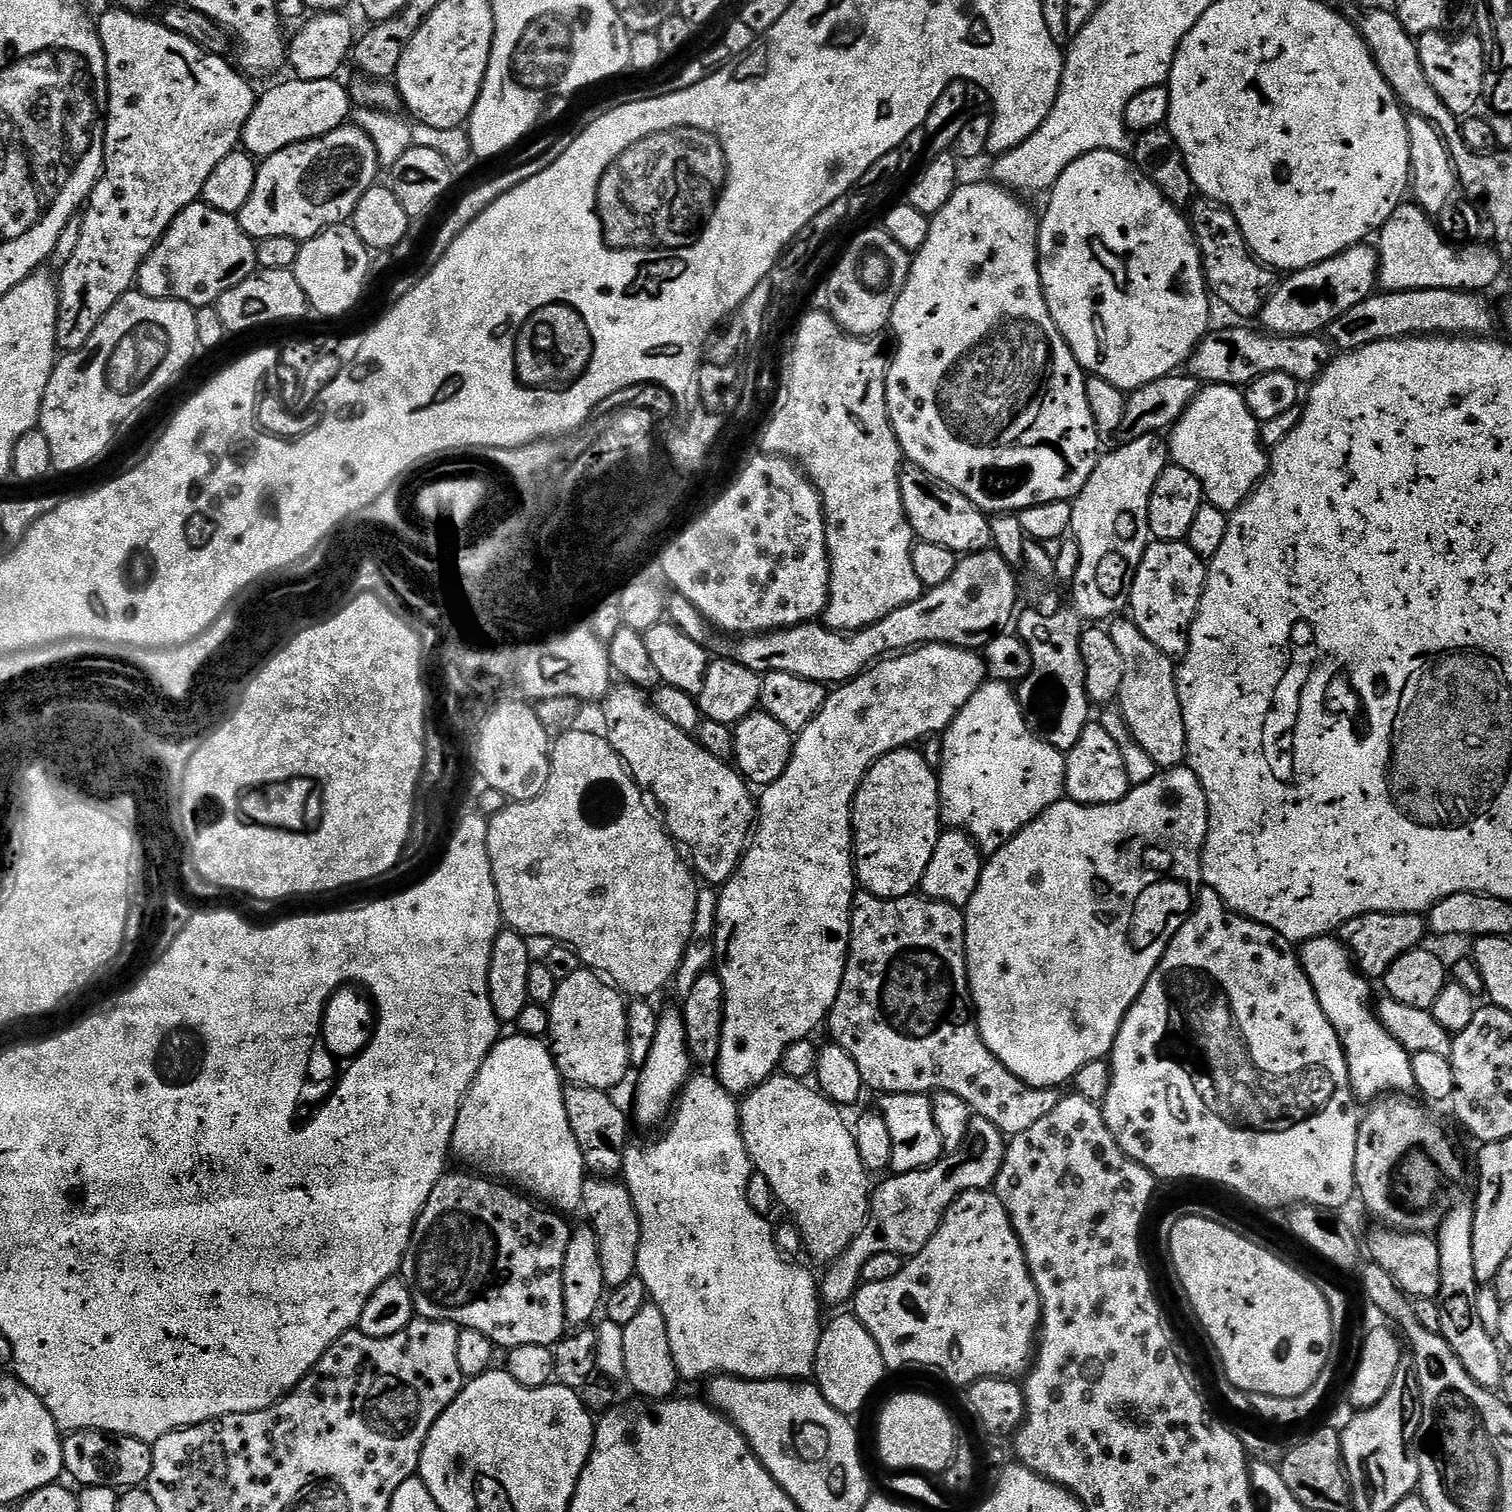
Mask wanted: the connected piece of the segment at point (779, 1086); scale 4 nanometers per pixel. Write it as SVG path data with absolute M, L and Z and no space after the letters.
M783 1074L772 1076L767 1082L760 1084L754 1091L747 1093L740 1104L740 1133L744 1135L746 1150L752 1159L753 1169L761 1172L766 1178L766 1182L770 1182L779 1207L781 1209L784 1207L796 1219L796 1224L800 1227L800 1236L804 1239L809 1254L820 1263L820 1266L827 1266L832 1261L837 1260L856 1241L860 1231L864 1228L864 1223L868 1221L868 1209L870 1207L870 1184L868 1188L868 1180L870 1180L870 1173L866 1170L866 1166L862 1166L862 1158L858 1158L858 1146L855 1138L852 1137L852 1128L849 1125L844 1125L844 1120L840 1117L841 1109L832 1101L827 1100L825 1096L821 1096L815 1087L809 1086L807 1088L808 1086L805 1081L795 1080Z

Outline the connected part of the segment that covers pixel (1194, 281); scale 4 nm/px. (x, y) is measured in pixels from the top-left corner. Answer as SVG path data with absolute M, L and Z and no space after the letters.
M1091 152L1078 158L1078 162L1070 162L1070 166L1062 170L1058 182L1051 188L1048 198L1048 209L1045 210L1044 216L1042 212L1040 220L1040 285L1044 291L1046 306L1050 310L1050 318L1064 341L1070 346L1081 368L1085 373L1110 382L1110 386L1118 386L1126 394L1131 394L1144 384L1154 382L1163 376L1171 376L1177 370L1183 369L1191 358L1192 351L1210 331L1208 323L1212 320L1213 304L1208 283L1204 280L1202 258L1189 217L1164 197L1162 190L1158 190L1151 176L1142 174L1142 170L1137 168L1127 155L1118 152Z

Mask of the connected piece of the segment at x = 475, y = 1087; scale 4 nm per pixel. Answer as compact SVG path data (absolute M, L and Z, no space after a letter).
M511 1035L497 1040L482 1062L470 1090L464 1095L458 1110L458 1122L454 1122L450 1152L455 1159L457 1156L462 1163L469 1164L472 1167L469 1169L485 1177L507 1182L523 1190L529 1197L543 1202L549 1209L569 1214L583 1205L586 1169L578 1138L574 1138L570 1118L566 1118L566 1084L556 1068L551 1047L543 1039Z

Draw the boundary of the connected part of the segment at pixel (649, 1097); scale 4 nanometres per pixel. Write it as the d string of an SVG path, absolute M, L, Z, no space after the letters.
M676 1007L669 1012L661 1011L659 1017L654 1044L644 1066L639 1069L640 1081L636 1084L636 1120L644 1128L656 1128L660 1123L663 1125L673 1115L674 1105L694 1072L683 1011Z

